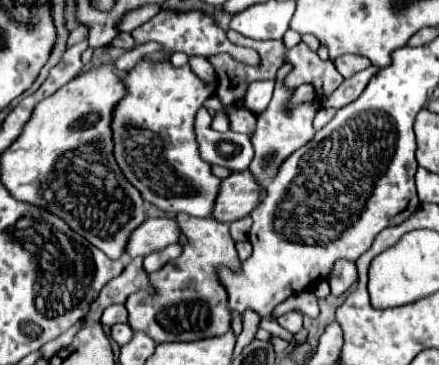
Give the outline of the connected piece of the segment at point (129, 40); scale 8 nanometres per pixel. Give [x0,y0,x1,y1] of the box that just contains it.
[112,33,136,51]

